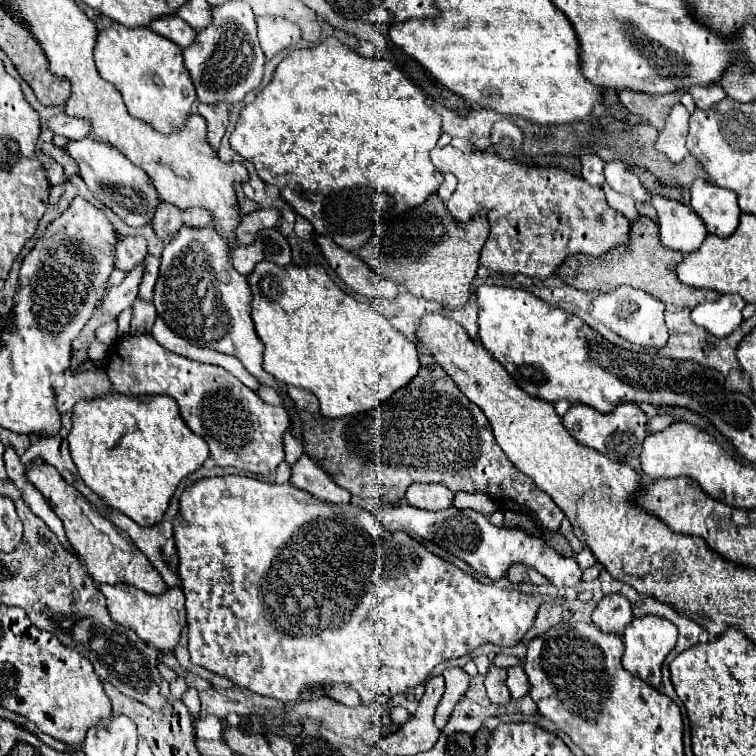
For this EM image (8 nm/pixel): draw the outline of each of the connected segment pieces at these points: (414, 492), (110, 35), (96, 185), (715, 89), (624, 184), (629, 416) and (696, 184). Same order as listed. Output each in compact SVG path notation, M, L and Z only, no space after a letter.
M414 482L406 492L406 500L410 506L422 510L446 510L454 502L454 492L442 484Z
M114 22L98 34L94 60L100 76L122 92L130 114L142 118L158 132L174 134L182 130L186 120L194 114L196 88L182 62L182 48L154 34L150 28L126 28Z
M84 138L78 142L72 140L68 142L66 150L78 162L80 176L84 178L92 194L100 202L104 202L110 210L114 210L128 226L144 226L152 222L154 212L160 204L160 198L156 188L152 186L150 176L142 168L132 166L132 162L120 150L92 138Z
M706 84L706 86L690 86L688 92L690 92L690 96L694 98L696 106L698 106L698 108L704 108L704 110L712 108L712 106L718 104L722 98L726 98L724 90L722 90L718 84L712 84L712 86L710 86L710 84Z
M612 160L604 166L604 176L606 182L620 194L628 194L632 196L636 202L646 204L650 198L650 192L640 184L640 180L636 176L632 176L630 172L626 172L624 162L620 160Z
M618 402L612 412L600 412L592 406L574 404L564 414L562 420L564 420L564 426L568 428L568 432L572 432L572 436L578 442L582 442L594 450L600 450L600 454L608 456L610 460L618 460L618 462L638 458L642 452L642 442L648 434L648 414L642 412L638 404L632 404L632 402Z
M696 178L690 186L690 196L690 206L704 220L708 232L730 236L736 230L740 208L734 190L726 190L710 180Z

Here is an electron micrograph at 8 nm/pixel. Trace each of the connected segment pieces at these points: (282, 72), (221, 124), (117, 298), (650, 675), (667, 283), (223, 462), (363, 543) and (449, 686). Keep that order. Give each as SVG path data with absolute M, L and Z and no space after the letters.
M328 38L320 46L316 46L312 50L296 50L296 52L288 54L278 64L270 84L262 92L258 92L254 102L246 104L244 110L240 112L238 124L236 124L236 128L234 128L232 136L230 136L230 146L242 158L250 160L256 166L258 176L266 184L272 184L272 186L276 186L280 190L280 196L294 208L296 214L300 214L300 216L304 216L306 220L312 222L316 234L328 234L344 250L356 252L358 248L362 248L368 242L370 234L376 230L378 224L382 224L382 222L386 222L386 220L390 220L390 218L394 218L394 216L398 216L398 214L402 214L402 212L406 212L410 208L420 206L432 192L438 190L438 186L442 182L442 174L432 164L430 152L436 146L440 134L442 134L442 118L440 118L440 114L426 104L424 92L410 78L406 78L400 68L396 68L390 60L360 56L358 52L354 52L354 50L346 48L344 44L340 44L336 38Z
M198 102L198 112L208 122L208 142L212 144L214 150L218 150L220 140L226 132L226 126L228 126L228 106L230 106L228 102L218 102L218 104Z
M144 262L138 264L134 270L130 270L130 274L124 278L120 286L108 288L108 294L102 298L104 310L110 312L112 316L118 316L124 308L132 306L132 302L138 296L138 286L142 282L142 276L144 276Z
M656 616L634 618L624 630L624 646L626 646L626 650L624 650L624 656L622 656L622 664L630 674L634 674L636 678L644 680L646 684L658 688L660 678L662 678L662 674L660 674L662 662L666 660L670 650L676 646L676 640L678 640L678 630L666 618L656 618Z
M638 216L636 220L630 222L630 242L628 244L612 246L608 252L604 252L600 256L588 256L588 254L568 256L558 270L558 276L566 284L580 288L580 290L610 292L620 286L632 286L632 288L642 290L658 300L664 300L666 304L686 308L686 310L692 310L702 302L718 300L720 294L716 290L694 290L678 280L676 266L678 266L678 262L682 262L682 258L684 258L682 252L664 248L660 244L658 224L652 218Z
M152 334L122 336L112 348L106 374L112 390L128 396L168 394L178 406L188 428L210 446L218 466L234 466L254 474L270 474L284 460L282 434L290 426L286 408L266 404L228 370L202 364L160 346Z
M216 476L204 478L192 484L180 496L180 516L182 520L176 522L176 548L180 556L180 578L182 590L186 594L186 612L188 612L188 650L194 664L204 666L206 670L220 674L234 684L248 688L262 696L272 696L284 702L298 700L300 690L312 684L328 684L328 682L346 682L350 684L364 704L374 702L378 696L396 696L416 684L422 684L428 674L440 662L448 658L460 658L474 652L482 644L498 644L498 646L514 646L532 626L536 616L538 604L544 602L542 596L526 596L516 590L506 590L496 584L482 584L480 580L464 574L458 566L442 560L440 556L428 552L424 544L410 538L406 532L390 532L384 528L380 518L370 510L352 504L332 504L324 502L318 496L310 494L308 490L300 490L292 484L274 484L274 482L260 482L248 476Z
M446 668L442 672L442 676L446 680L446 692L436 708L436 714L434 714L434 724L440 730L446 726L452 708L456 706L456 702L468 690L468 684L470 684L470 674L464 668Z

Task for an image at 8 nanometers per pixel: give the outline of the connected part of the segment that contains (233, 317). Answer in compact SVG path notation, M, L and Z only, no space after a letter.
M182 226L162 252L160 276L154 288L154 306L158 316L182 338L194 346L208 346L224 354L238 356L242 364L262 384L278 388L278 382L262 370L262 342L254 332L250 318L248 278L238 274L230 264L228 242L216 228Z

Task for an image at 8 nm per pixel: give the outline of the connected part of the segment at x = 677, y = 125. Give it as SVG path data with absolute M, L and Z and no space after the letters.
M676 104L666 118L664 130L658 132L658 138L654 142L654 148L662 152L672 164L682 164L684 158L690 156L684 146L688 134L688 118L690 112L682 104Z

